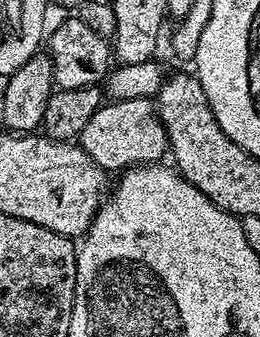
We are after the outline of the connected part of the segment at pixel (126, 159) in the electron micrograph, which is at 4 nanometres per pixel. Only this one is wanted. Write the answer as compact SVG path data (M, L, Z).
M148 98L111 100L99 105L89 118L89 126L77 137L80 148L101 166L108 174L136 167L140 164L154 164L168 155L167 135L156 105Z

